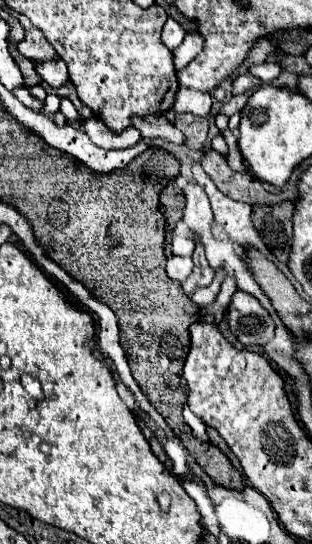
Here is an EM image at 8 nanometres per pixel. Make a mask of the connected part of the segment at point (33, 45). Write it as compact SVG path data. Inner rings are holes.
M20 16L20 24L22 24L24 32L26 32L24 40L18 44L18 52L20 54L24 54L32 62L42 62L42 60L58 58L54 48L50 48L50 44L46 44L46 40L42 40L42 34L24 16Z

